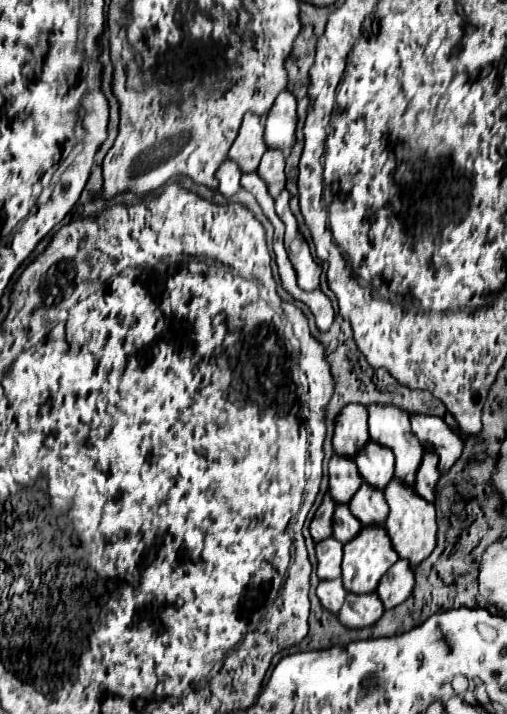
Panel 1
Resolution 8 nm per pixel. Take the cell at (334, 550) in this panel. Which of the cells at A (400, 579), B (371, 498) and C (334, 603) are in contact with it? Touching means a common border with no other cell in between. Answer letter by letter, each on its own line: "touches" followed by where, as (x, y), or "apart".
A: apart
B: apart
C: touches (330, 579)

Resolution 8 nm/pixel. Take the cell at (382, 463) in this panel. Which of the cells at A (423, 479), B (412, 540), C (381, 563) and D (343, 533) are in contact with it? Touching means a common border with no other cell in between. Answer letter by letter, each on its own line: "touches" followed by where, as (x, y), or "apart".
A: apart
B: touches (388, 485)
C: apart
D: apart

